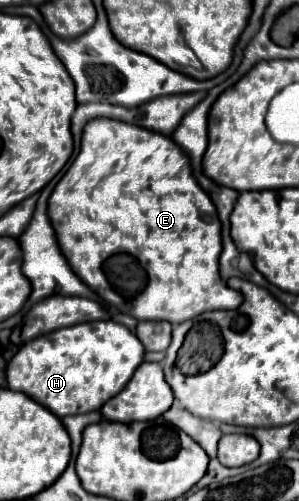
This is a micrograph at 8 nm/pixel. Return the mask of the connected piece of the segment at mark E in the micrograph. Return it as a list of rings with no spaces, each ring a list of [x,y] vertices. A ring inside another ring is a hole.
[[[94,118],[86,124],[84,128],[84,136],[82,136],[82,148],[80,148],[80,154],[76,156],[76,160],[72,162],[72,166],[68,168],[68,172],[64,174],[64,178],[58,182],[58,186],[54,188],[50,200],[48,200],[48,216],[50,216],[50,222],[56,230],[56,238],[58,238],[58,244],[64,252],[64,256],[68,258],[72,270],[84,280],[84,284],[88,284],[90,290],[94,290],[106,304],[118,308],[120,312],[124,314],[130,314],[134,316],[136,320],[166,320],[170,322],[172,326],[176,324],[182,324],[186,320],[192,320],[194,316],[200,316],[202,312],[208,312],[208,310],[226,310],[226,308],[238,308],[243,302],[243,296],[240,292],[232,290],[226,286],[226,282],[222,282],[220,278],[220,272],[218,272],[218,256],[222,252],[222,236],[220,236],[220,220],[218,220],[218,212],[210,200],[210,196],[198,186],[194,174],[192,174],[192,166],[190,166],[190,160],[186,160],[186,154],[182,152],[182,148],[178,148],[178,144],[174,144],[174,140],[170,140],[170,136],[162,136],[158,132],[150,132],[148,128],[138,128],[136,124],[128,124],[128,122],[122,122],[122,120],[112,120],[112,118]],[[116,156],[124,156],[126,162],[122,164],[120,160],[116,160]],[[112,254],[130,254],[138,260],[140,268],[144,270],[142,272],[142,278],[138,278],[136,274],[136,282],[134,282],[134,290],[132,290],[132,296],[124,298],[120,292],[116,292],[112,288],[112,284],[108,282],[104,270],[102,270],[102,264],[104,260],[108,260]]]

